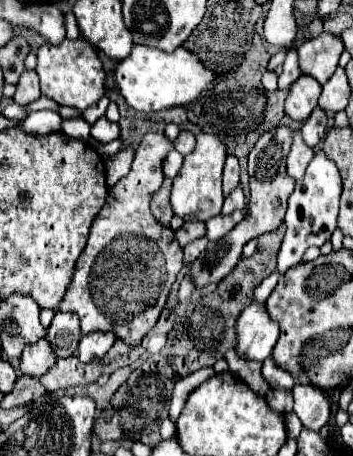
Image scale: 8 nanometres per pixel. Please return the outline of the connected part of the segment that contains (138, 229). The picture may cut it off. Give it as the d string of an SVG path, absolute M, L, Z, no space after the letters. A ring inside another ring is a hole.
M161 132L145 134L139 148L135 150L135 158L133 158L129 174L113 186L113 190L107 196L105 206L101 208L101 212L97 214L97 218L91 224L87 246L85 246L83 254L79 256L73 280L61 302L63 312L79 314L83 334L89 334L95 330L113 332L117 338L129 342L131 346L137 346L141 342L141 338L155 326L155 322L167 302L171 284L175 282L175 276L183 268L183 250L177 246L173 230L161 226L153 218L153 214L149 212L149 202L165 178L161 164L163 164L163 158L171 150L173 150L173 144L165 138L165 134L161 134Z

